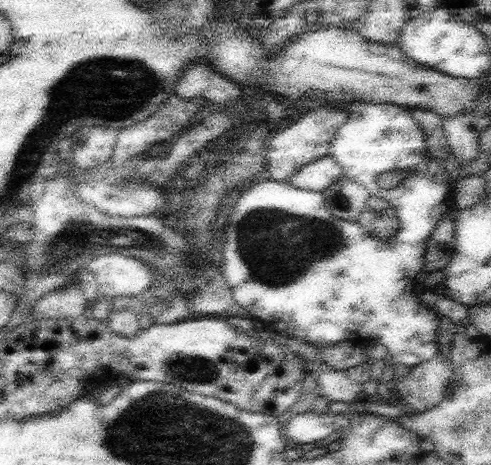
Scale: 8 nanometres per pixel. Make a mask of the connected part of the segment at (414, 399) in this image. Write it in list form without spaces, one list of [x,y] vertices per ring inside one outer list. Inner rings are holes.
[[[438,355],[425,363],[417,364],[402,381],[394,376],[390,386],[398,390],[406,409],[422,414],[442,402],[452,376],[449,358],[449,355],[446,358]]]

